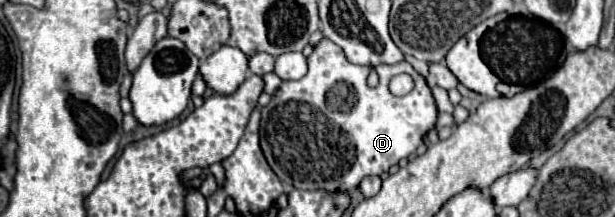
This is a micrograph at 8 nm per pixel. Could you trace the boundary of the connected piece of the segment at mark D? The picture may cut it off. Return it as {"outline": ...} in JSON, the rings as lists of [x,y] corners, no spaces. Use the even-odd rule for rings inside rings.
{"outline":[[[322,39],[308,57],[308,73],[300,81],[282,81],[270,103],[262,109],[260,147],[272,171],[282,179],[284,185],[294,189],[322,189],[328,193],[352,191],[364,177],[382,175],[392,165],[398,165],[400,159],[416,153],[424,141],[424,135],[436,125],[438,109],[432,91],[428,89],[424,77],[414,71],[408,61],[378,65],[374,71],[380,75],[380,85],[368,87],[366,79],[370,67],[350,63],[336,43]],[[398,73],[408,73],[414,77],[414,89],[404,97],[396,97],[388,89],[390,79]]]}

